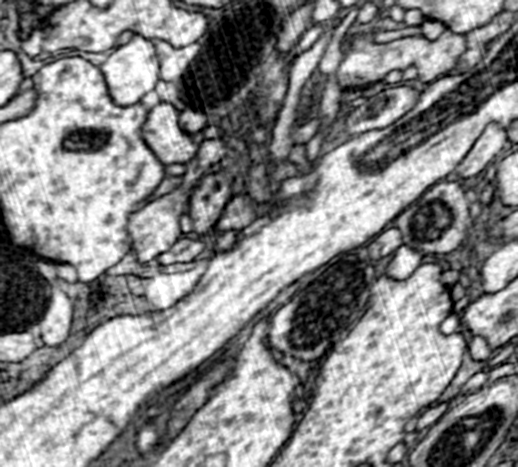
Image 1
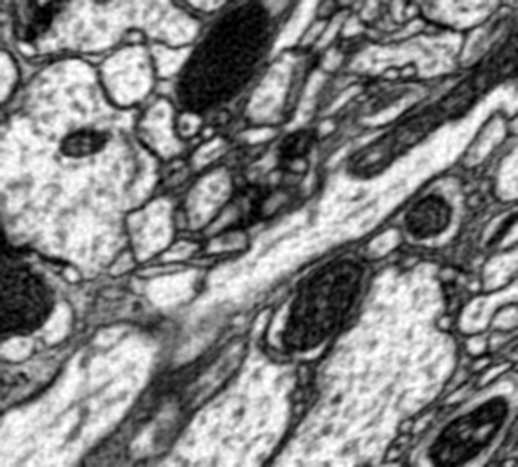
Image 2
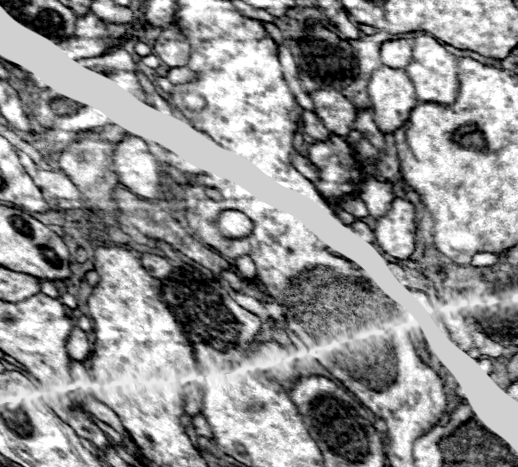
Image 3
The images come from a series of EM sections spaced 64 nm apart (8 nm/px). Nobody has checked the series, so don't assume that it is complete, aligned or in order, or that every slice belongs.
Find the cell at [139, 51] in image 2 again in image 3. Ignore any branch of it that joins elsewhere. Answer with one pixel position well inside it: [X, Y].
[432, 71]

